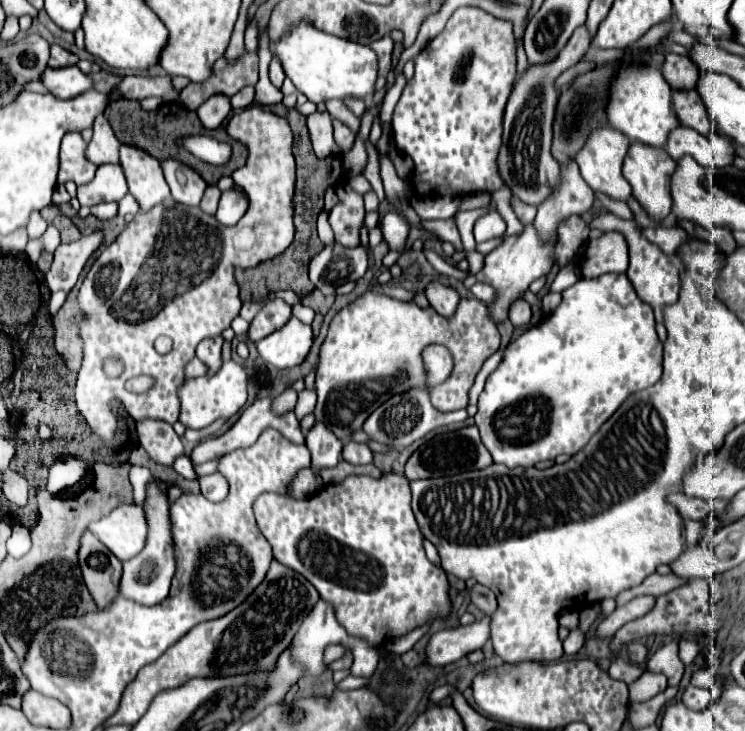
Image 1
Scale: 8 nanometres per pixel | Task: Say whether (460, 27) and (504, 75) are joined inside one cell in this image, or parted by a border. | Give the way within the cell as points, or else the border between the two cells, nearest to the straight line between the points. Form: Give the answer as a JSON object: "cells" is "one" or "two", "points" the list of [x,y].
{"cells":"one","points":[[504,68]]}

